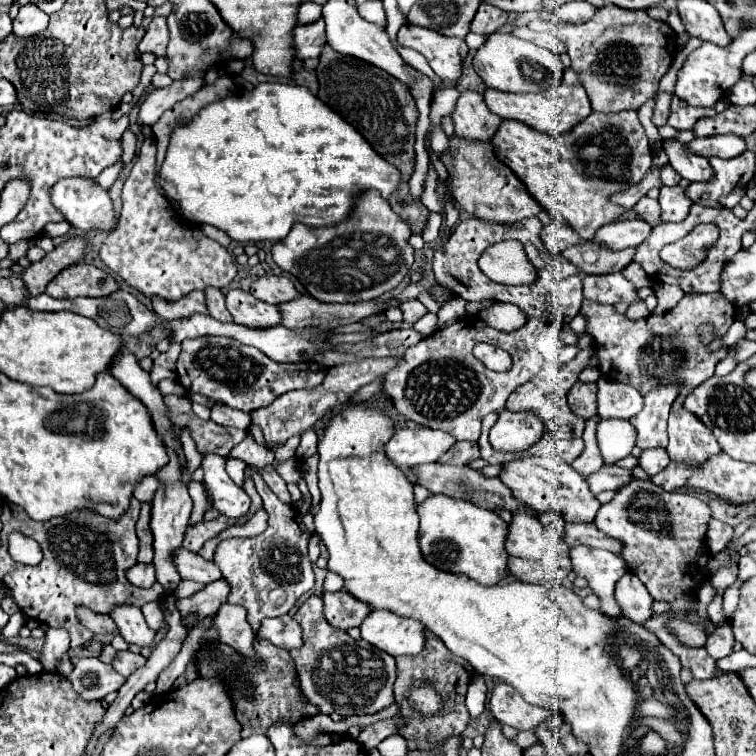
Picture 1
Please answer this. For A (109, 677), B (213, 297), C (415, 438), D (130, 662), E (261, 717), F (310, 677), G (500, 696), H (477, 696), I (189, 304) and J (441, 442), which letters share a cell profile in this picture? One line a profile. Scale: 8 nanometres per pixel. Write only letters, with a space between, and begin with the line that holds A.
A
B
C J
D
E
F
G
H
I

